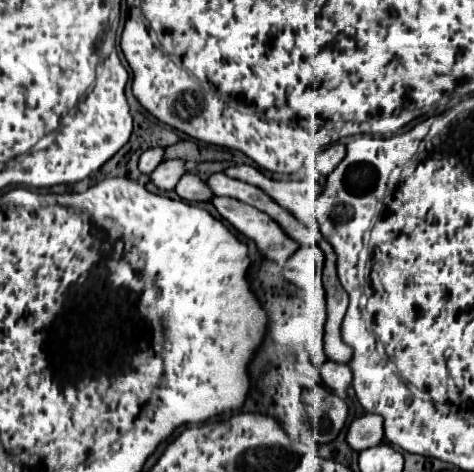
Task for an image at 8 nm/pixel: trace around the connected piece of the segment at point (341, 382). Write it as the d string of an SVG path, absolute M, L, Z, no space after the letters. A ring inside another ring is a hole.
M324 362L324 366L320 368L320 374L322 374L322 380L324 384L336 392L338 396L346 396L346 390L348 386L352 384L352 370L348 364L338 364L338 362Z

